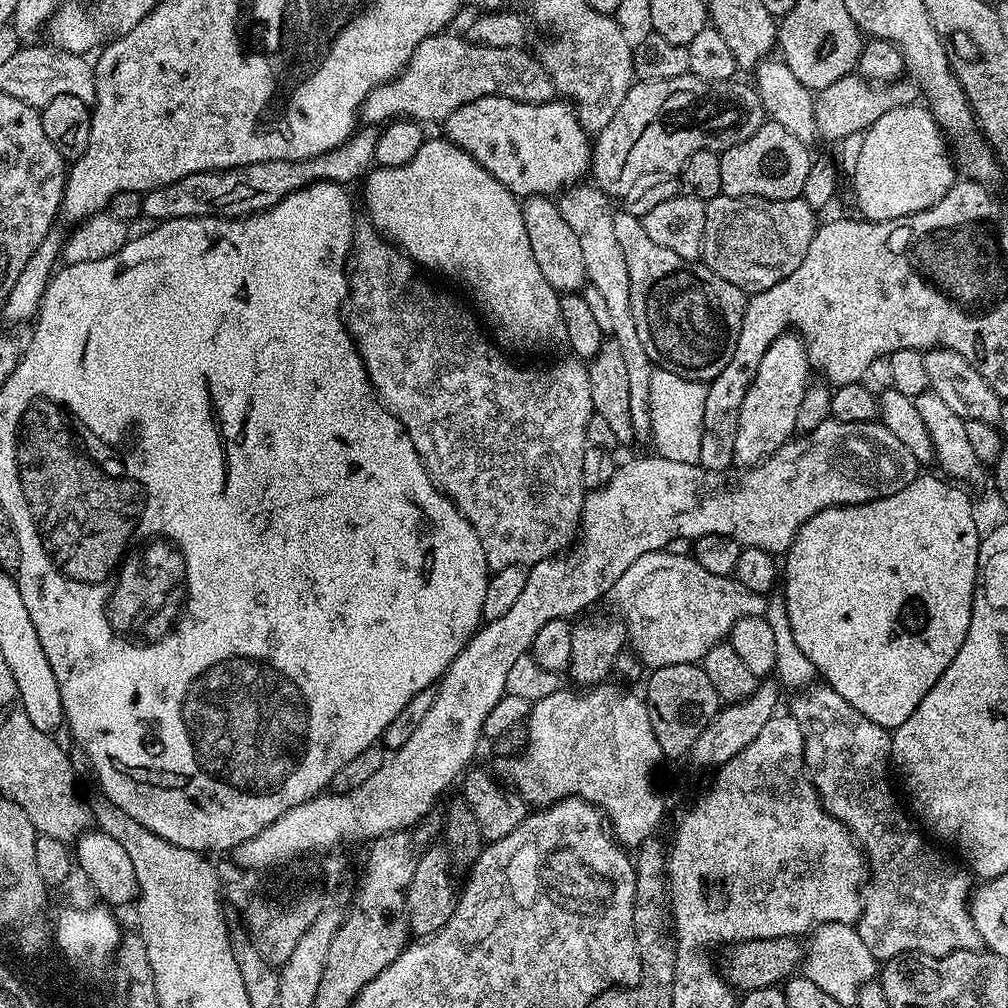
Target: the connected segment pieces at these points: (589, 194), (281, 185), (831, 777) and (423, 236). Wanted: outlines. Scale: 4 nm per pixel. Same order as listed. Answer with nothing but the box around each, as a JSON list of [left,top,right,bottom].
[[558,182,654,441],[143,126,377,222],[790,682,982,962],[363,138,568,352]]

